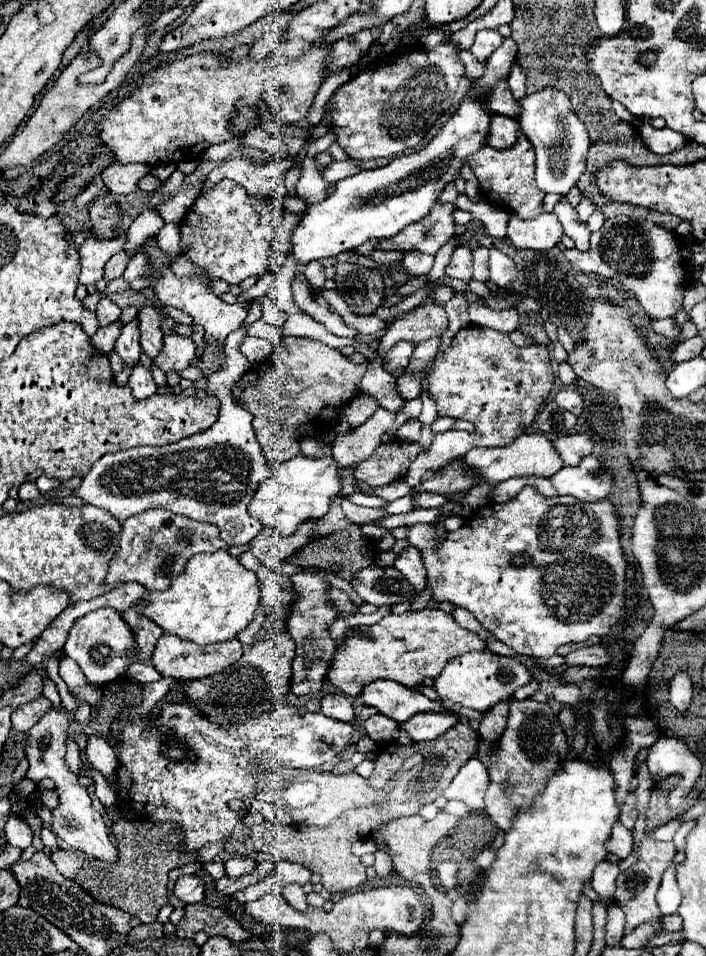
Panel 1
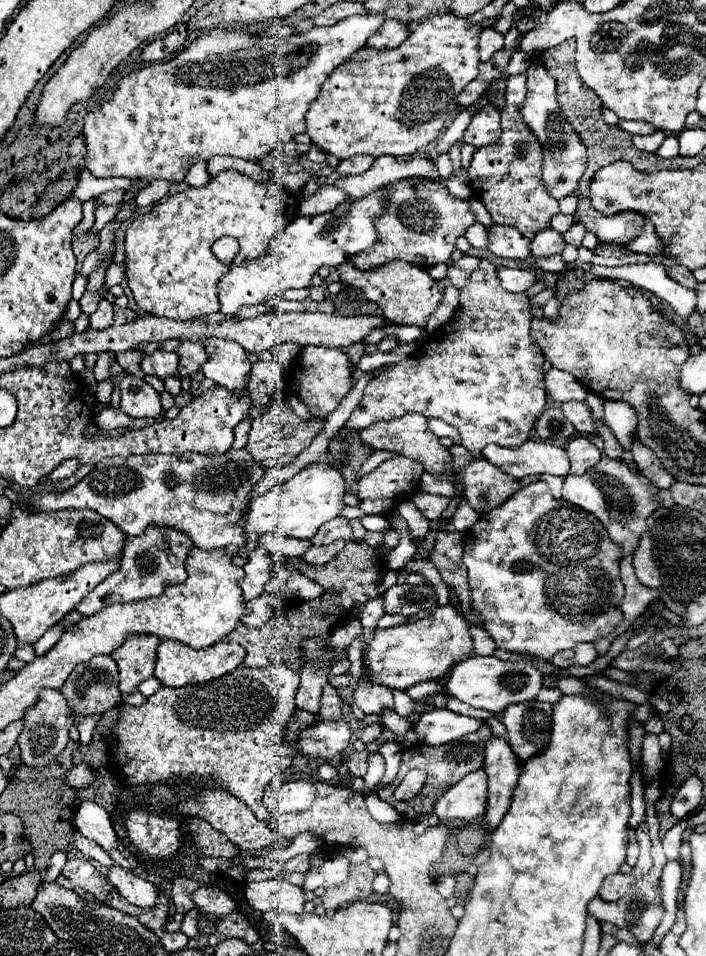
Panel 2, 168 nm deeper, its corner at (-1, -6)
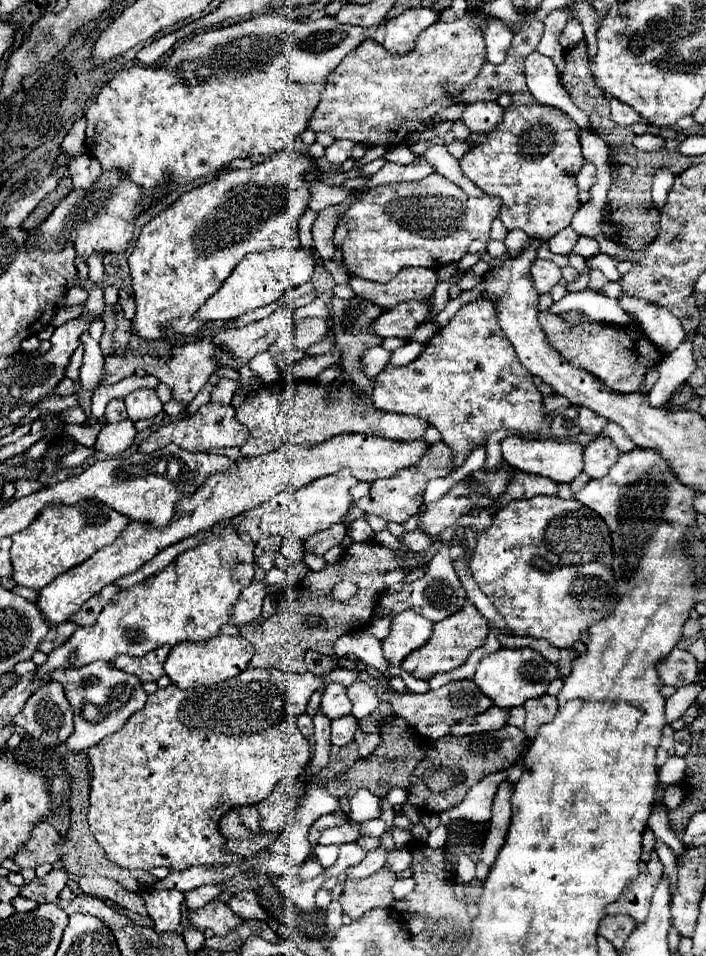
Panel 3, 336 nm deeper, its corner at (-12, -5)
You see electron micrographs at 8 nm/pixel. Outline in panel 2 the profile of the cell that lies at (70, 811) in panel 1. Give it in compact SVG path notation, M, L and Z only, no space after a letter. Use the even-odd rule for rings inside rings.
M110 867L108 881L118 889L118 893L136 907L154 907L158 901L158 889L154 883L146 881L144 877L134 875L124 867Z

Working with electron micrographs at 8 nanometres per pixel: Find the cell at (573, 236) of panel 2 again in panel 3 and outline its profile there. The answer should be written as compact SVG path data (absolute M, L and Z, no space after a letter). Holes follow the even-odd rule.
M581 236L581 238L577 240L573 252L577 252L577 254L589 258L589 256L595 256L595 254L599 252L599 244L597 244L593 238L585 238L585 236Z

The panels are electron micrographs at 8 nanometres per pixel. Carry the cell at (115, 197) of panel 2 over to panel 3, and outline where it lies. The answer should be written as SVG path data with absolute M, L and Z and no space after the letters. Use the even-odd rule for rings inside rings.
M103 172L97 188L91 188L89 192L73 190L69 196L65 196L65 200L61 200L51 216L39 226L29 244L39 244L47 250L61 250L65 242L73 242L77 254L83 258L89 258L93 250L99 250L103 254L123 252L133 236L135 206L139 196L141 188L135 186L127 176L121 176L117 172Z

